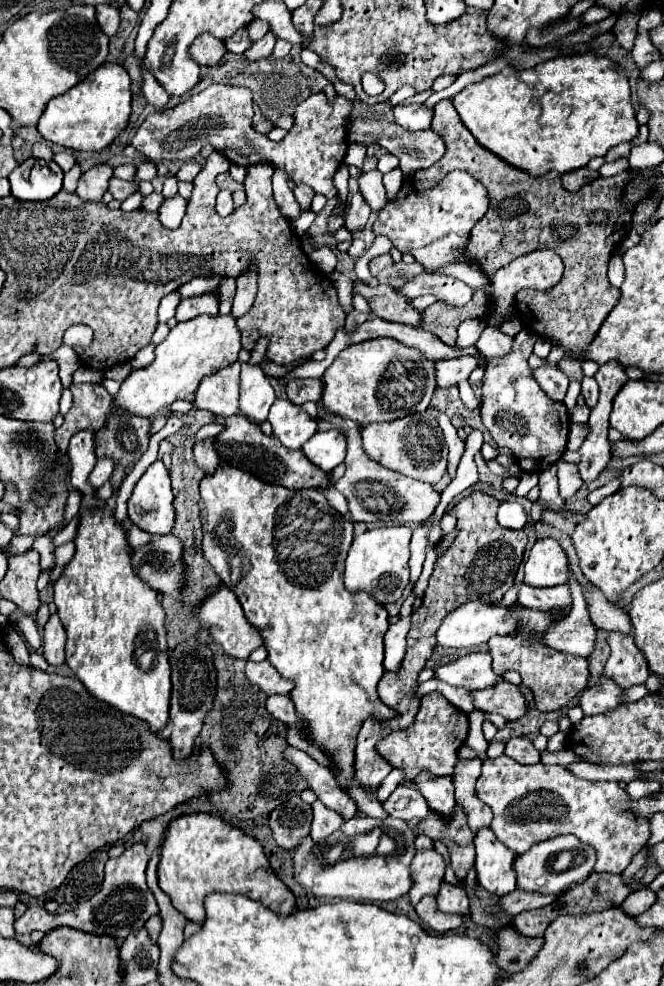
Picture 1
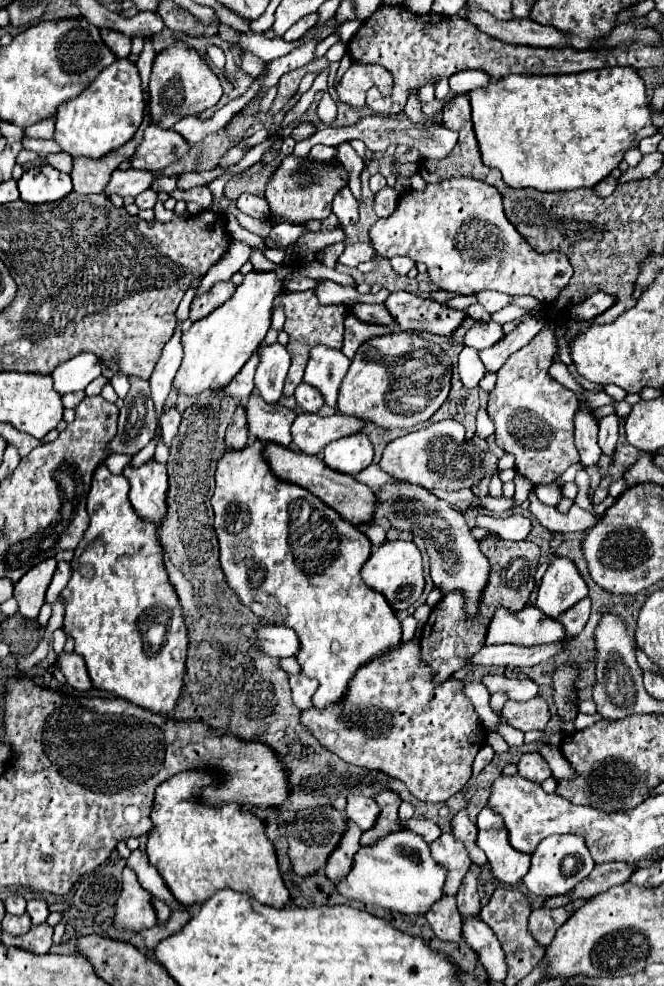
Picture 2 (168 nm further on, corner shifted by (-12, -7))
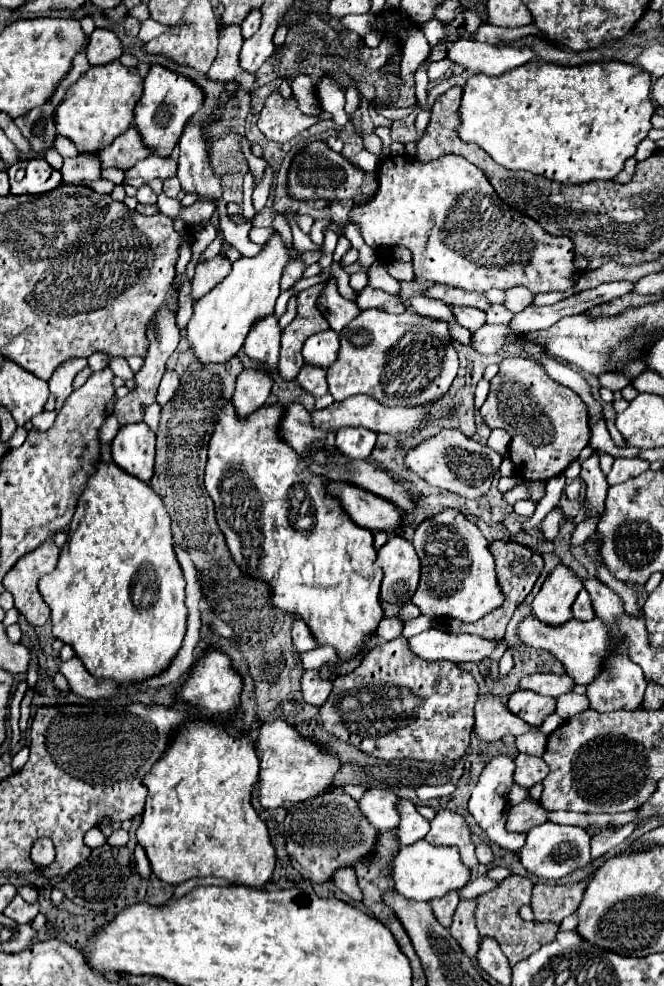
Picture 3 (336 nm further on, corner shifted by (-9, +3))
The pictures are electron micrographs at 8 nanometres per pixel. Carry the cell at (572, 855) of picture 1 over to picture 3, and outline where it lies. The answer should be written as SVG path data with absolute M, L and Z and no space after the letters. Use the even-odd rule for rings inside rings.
M554 822L534 826L534 830L526 834L526 844L520 850L520 862L524 868L544 880L564 878L574 870L584 868L590 860L590 834L580 826L562 826Z

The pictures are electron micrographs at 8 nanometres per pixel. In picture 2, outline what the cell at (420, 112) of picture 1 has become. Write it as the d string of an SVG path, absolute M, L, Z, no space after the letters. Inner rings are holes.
M411 92L411 94L409 94L409 100L407 100L403 112L407 114L407 118L409 118L411 122L421 122L421 124L425 124L425 122L433 122L433 124L441 124L441 116L427 118L427 116L423 114L421 104L417 102L417 92Z

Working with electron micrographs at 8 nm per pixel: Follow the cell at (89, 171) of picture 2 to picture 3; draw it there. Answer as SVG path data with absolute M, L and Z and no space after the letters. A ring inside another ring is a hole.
M80 154L78 158L64 158L62 180L66 184L78 184L100 178L100 162L94 154Z

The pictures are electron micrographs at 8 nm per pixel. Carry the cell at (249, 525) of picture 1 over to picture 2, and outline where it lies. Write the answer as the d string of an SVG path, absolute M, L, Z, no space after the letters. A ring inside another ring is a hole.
M259 440L243 450L225 452L217 462L215 484L211 506L221 548L219 562L229 588L239 596L243 606L251 608L259 618L271 624L289 626L297 632L301 648L295 658L301 666L301 674L319 680L319 692L313 696L313 706L327 708L339 704L345 698L349 680L363 664L401 646L399 618L387 600L359 578L359 568L371 554L369 538L355 524L343 520L333 508L321 504L317 496L275 478L261 456Z

